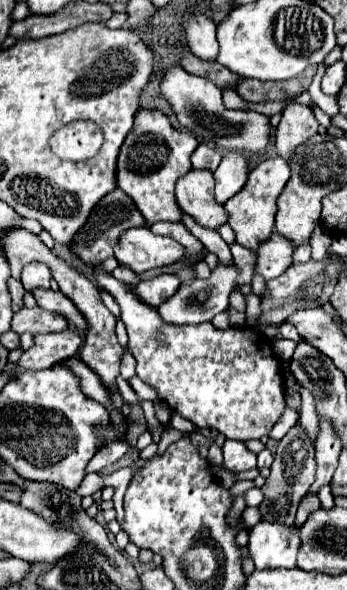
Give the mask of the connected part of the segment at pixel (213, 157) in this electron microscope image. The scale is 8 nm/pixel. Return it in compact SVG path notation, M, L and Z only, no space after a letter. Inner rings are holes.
M200 144L196 148L196 152L192 154L192 166L196 170L208 170L208 172L214 172L218 168L222 160L222 152L216 150L216 148L210 148L206 144Z

